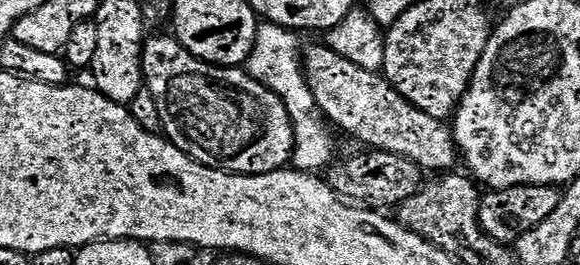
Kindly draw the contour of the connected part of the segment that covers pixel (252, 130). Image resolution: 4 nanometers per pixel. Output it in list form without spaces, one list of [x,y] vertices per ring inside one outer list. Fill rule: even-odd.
[[[146,37],[141,48],[141,76],[143,86],[144,89],[151,92],[155,104],[159,108],[161,130],[163,131],[164,137],[168,138],[173,145],[180,148],[188,158],[193,158],[199,164],[203,164],[212,170],[225,170],[228,174],[270,174],[276,170],[286,169],[286,167],[290,165],[293,157],[293,125],[291,124],[291,118],[280,96],[268,90],[262,82],[257,82],[244,69],[236,66],[212,66],[211,63],[199,60],[191,52],[187,52],[182,48],[181,43],[177,41],[176,37],[168,37],[169,38]]]

